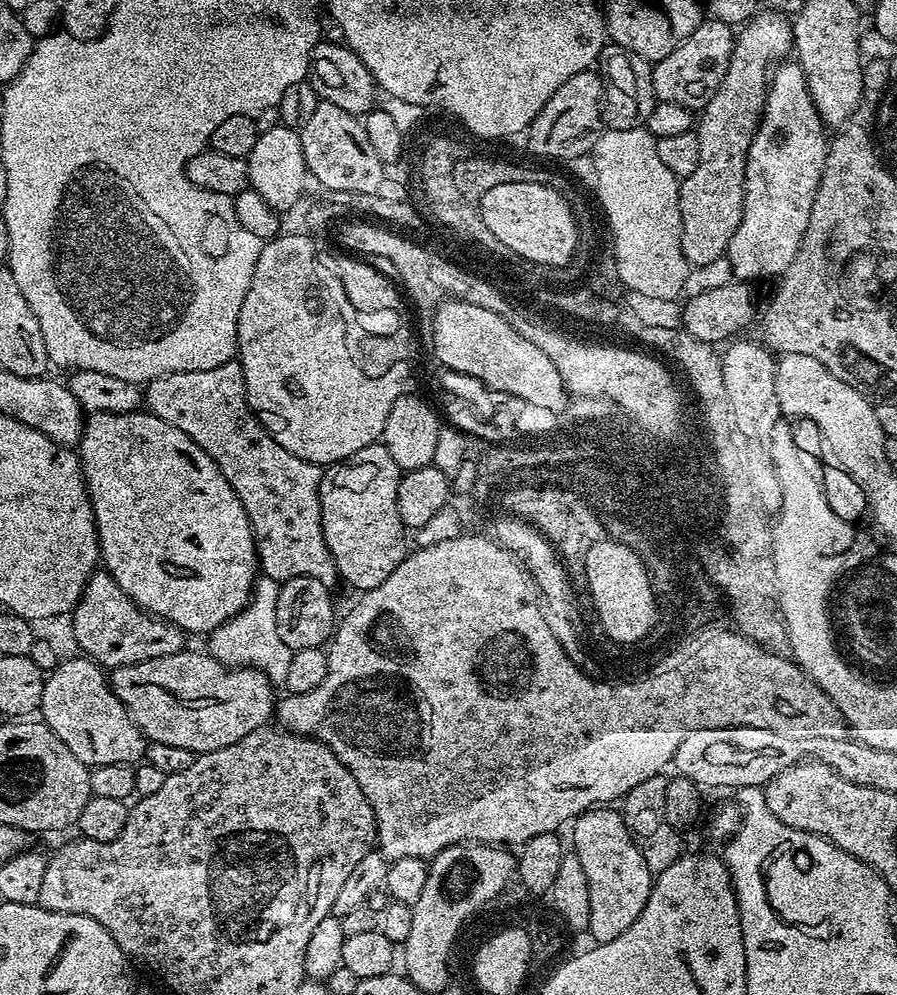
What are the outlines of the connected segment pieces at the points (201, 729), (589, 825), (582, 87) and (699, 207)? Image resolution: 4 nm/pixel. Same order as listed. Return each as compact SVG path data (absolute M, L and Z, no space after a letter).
M185 650L111 669L114 694L151 743L165 743L195 754L213 752L222 750L222 746L234 746L234 742L273 719L278 696L272 693L274 685L265 672L227 668L213 656L200 652Z
M597 806L588 809L587 812L581 812L576 817L572 828L572 844L574 854L578 862L582 862L582 871L586 873L586 883L590 885L590 922L588 923L587 935L593 936L596 944L605 944L614 942L618 934L626 934L630 926L642 914L642 906L650 898L650 890L654 873L646 866L646 858L638 850L638 846L632 841L630 830L626 826L623 815L619 811L615 812L612 806Z
M596 70L579 72L574 78L566 78L554 94L533 118L532 124L526 129L528 136L528 148L536 156L549 156L552 160L576 160L579 156L587 157L596 146L596 140L602 131L600 118L600 105L604 103L604 81L600 79L600 73Z
M771 10L765 13L765 16L763 14L753 16L739 29L720 88L710 98L710 102L706 102L694 128L698 138L698 167L694 169L694 174L685 176L679 181L681 246L688 263L692 266L710 263L714 259L723 257L727 253L730 238L734 238L734 230L738 230L738 222L742 222L746 158L752 135L760 124L760 117L764 115L764 93L767 92L770 83L768 75L773 65L783 61L787 57L784 55L787 52L789 55L794 48L791 23L783 15Z

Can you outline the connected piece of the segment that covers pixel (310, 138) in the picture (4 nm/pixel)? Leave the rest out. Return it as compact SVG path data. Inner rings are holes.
M320 100L314 106L314 114L306 118L298 131L308 172L314 176L317 185L328 187L330 191L375 193L386 175L386 163L370 146L361 117L346 114L346 110L334 106L334 102Z

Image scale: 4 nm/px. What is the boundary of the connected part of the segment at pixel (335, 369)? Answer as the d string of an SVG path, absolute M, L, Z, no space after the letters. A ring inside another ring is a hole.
M292 232L275 236L273 240L261 243L258 254L258 266L254 266L254 278L250 278L250 290L246 290L246 302L242 302L242 310L238 314L238 334L236 335L236 351L242 366L242 374L246 382L246 394L248 395L248 405L255 412L256 417L263 424L264 429L274 437L280 445L290 454L298 454L311 464L327 466L337 464L340 460L350 458L350 454L358 454L366 446L377 443L384 435L386 418L390 418L390 409L394 407L394 402L405 391L404 384L409 379L409 375L404 373L404 368L393 368L391 372L380 380L364 379L356 368L349 364L348 356L345 356L344 341L341 340L340 323L345 321L342 312L332 305L330 297L324 293L324 288L320 285L322 269L317 264L318 246L308 236L299 236Z

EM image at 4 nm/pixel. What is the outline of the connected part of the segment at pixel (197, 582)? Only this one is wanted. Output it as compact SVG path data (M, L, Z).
M137 410L126 414L94 412L84 421L84 432L80 435L78 455L80 469L84 472L84 485L88 488L88 497L96 519L96 533L100 539L100 559L103 571L111 574L114 582L122 586L124 593L137 606L149 612L151 616L161 616L162 619L176 624L186 634L212 632L220 624L225 624L227 620L234 618L247 606L258 575L256 543L250 526L250 518L246 518L246 510L238 494L234 494L234 486L226 482L226 474L222 474L218 462L214 462L214 458L210 458L210 454L206 454L206 450L202 450L202 446L198 446L198 442L190 438L190 434L182 434L178 426L158 418L153 412L147 410Z

